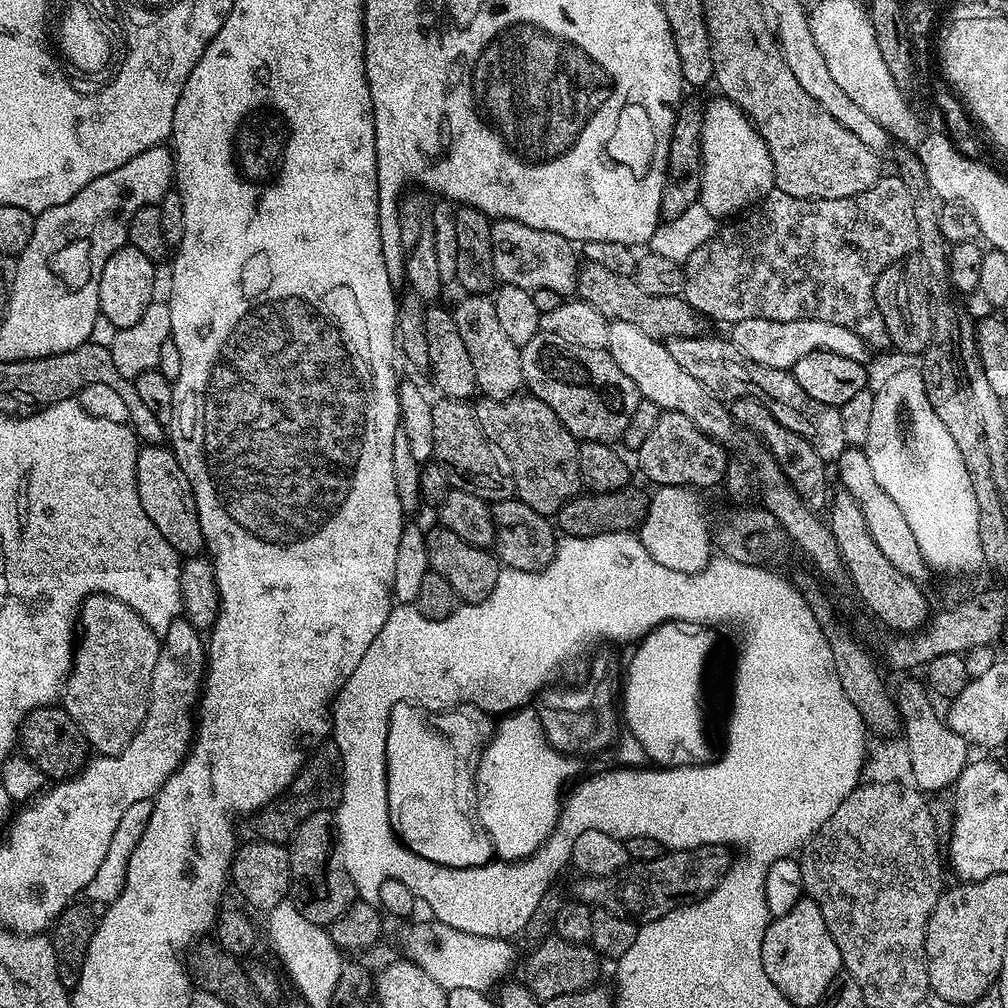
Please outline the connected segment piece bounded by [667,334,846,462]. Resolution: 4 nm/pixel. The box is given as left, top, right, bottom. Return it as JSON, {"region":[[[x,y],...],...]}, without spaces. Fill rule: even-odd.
{"region":[[[711,334],[695,336],[694,338],[676,337],[673,340],[667,341],[667,346],[670,350],[670,355],[674,357],[674,362],[678,362],[678,366],[682,366],[682,370],[686,370],[686,374],[698,378],[698,382],[702,382],[702,386],[706,386],[711,392],[717,393],[724,398],[751,398],[759,400],[761,404],[767,406],[768,413],[779,424],[792,428],[799,436],[806,438],[806,442],[810,442],[814,446],[816,453],[825,462],[835,462],[844,453],[846,445],[844,435],[842,434],[842,414],[839,408],[823,404],[822,402],[816,402],[814,398],[810,398],[810,394],[806,394],[806,390],[802,390],[802,386],[798,386],[798,382],[792,377],[789,369],[771,368],[770,366],[755,364],[753,360],[747,360],[738,351],[731,339],[724,338],[724,340],[719,340],[718,337],[711,336]]]}

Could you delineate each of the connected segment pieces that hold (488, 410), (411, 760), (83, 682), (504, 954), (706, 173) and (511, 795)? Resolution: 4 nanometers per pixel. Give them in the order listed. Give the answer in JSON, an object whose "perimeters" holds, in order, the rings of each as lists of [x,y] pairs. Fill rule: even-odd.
{"perimeters":[[[[517,394],[505,400],[481,399],[474,411],[478,426],[486,434],[491,444],[504,451],[512,471],[512,481],[516,487],[515,499],[521,500],[530,510],[552,518],[560,507],[581,491],[578,450],[576,437],[562,426],[562,422],[537,396]]],[[[396,708],[390,734],[384,734],[382,750],[386,752],[386,778],[392,796],[392,816],[396,816],[396,832],[400,832],[400,836],[404,836],[404,840],[408,840],[416,852],[424,852],[424,856],[432,856],[432,860],[448,860],[448,864],[479,864],[487,860],[488,840],[484,840],[484,832],[476,828],[476,820],[472,820],[472,768],[476,768],[476,756],[480,756],[484,736],[488,736],[488,720],[480,716],[480,712],[472,712],[472,708],[456,708],[456,712],[444,712],[440,717],[432,714],[419,716],[412,708]]],[[[103,594],[85,598],[78,609],[78,624],[82,631],[74,648],[72,671],[62,689],[62,707],[70,714],[70,718],[74,718],[89,745],[99,755],[117,756],[130,742],[130,738],[134,738],[146,718],[154,662],[158,662],[161,637],[156,636],[154,630],[146,626],[146,622],[142,622],[138,613],[130,610],[126,602]]],[[[437,920],[430,922],[416,922],[410,925],[404,932],[404,948],[407,952],[407,959],[416,963],[426,974],[433,978],[440,988],[444,991],[454,989],[478,989],[483,992],[491,991],[496,985],[499,985],[507,976],[514,952],[505,937],[490,938],[484,935],[465,934],[464,931],[454,930],[453,927],[446,926]]],[[[719,99],[703,105],[698,203],[706,206],[706,210],[710,210],[712,216],[732,218],[743,213],[749,206],[759,204],[769,192],[773,191],[776,179],[770,150],[751,120],[733,100]]],[[[520,713],[505,721],[480,772],[481,817],[500,852],[521,856],[532,851],[552,827],[560,781],[587,766],[587,759],[558,751],[546,738],[540,718],[533,713]]]]}

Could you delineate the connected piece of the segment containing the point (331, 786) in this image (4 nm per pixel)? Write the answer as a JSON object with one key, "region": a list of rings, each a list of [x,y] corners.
{"region":[[[325,742],[308,757],[300,773],[294,777],[292,784],[271,804],[261,808],[251,817],[252,836],[271,844],[287,845],[291,841],[299,824],[318,811],[332,812],[339,805],[344,793],[344,763],[342,754],[334,742]]]}

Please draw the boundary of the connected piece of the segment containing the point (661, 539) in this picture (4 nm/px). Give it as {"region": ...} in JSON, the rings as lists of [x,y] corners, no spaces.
{"region":[[[670,484],[667,486],[660,486],[655,489],[656,493],[653,491],[651,493],[650,499],[648,501],[648,513],[646,514],[646,518],[644,519],[644,523],[640,525],[638,529],[638,535],[640,541],[642,542],[642,546],[646,548],[648,553],[650,554],[650,558],[654,558],[654,562],[658,562],[659,564],[666,565],[670,570],[674,570],[675,572],[700,572],[703,568],[708,565],[710,557],[714,552],[714,536],[710,531],[710,524],[708,528],[708,520],[704,517],[704,504],[700,501],[701,493],[699,491],[693,490],[687,486],[681,486],[679,484]]]}

